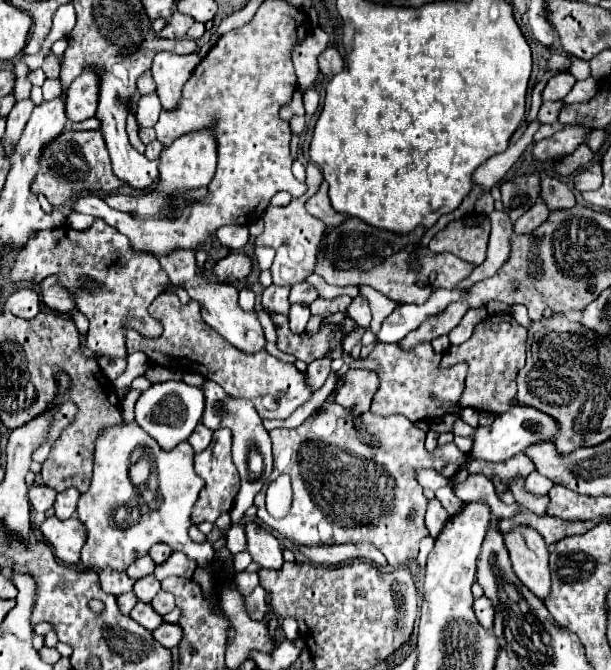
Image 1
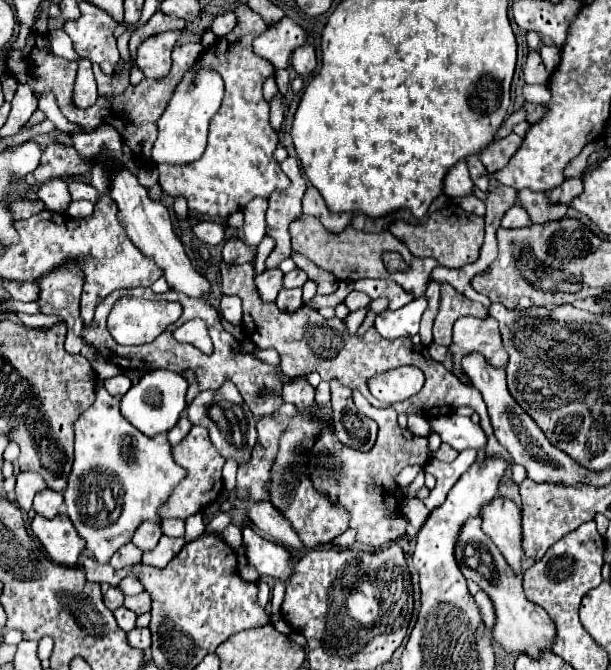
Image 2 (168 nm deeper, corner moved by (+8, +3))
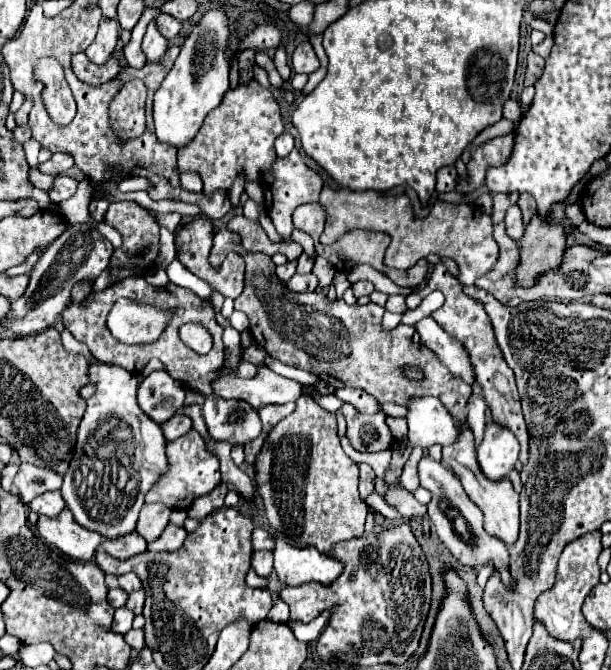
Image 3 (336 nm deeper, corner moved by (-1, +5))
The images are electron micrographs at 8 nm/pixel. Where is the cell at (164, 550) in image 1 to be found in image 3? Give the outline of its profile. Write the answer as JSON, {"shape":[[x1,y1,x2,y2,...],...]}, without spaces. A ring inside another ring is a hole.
{"shape":[[159,502,145,504,143,510,141,510,141,514,139,514,139,522,137,522,137,528,135,530,147,542,153,542,165,530,165,526,169,522,169,514,171,514,171,510,167,506,159,506]]}

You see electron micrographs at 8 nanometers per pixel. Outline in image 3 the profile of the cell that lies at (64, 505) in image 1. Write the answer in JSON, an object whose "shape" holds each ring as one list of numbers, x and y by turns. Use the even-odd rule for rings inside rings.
{"shape":[[43,492,39,498,33,498,29,502,29,510,43,514,43,516,57,516,65,508,65,502,61,498,61,492]]}

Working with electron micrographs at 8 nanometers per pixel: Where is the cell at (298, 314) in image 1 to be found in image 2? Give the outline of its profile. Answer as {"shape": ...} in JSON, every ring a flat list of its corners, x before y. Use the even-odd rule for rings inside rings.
{"shape":[[282,288,278,294,278,300,276,300,276,306,282,312,296,312,302,306,302,290,300,288,292,288,292,290]]}

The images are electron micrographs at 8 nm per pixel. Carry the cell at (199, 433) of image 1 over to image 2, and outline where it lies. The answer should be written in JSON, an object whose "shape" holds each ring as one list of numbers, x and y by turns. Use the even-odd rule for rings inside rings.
{"shape":[[182,414,182,418,178,420,178,424,168,432,168,442,174,446,174,444,180,444,186,436,188,436,188,432,190,432,190,428,192,428,192,424,190,424,190,420,186,418,186,414]]}

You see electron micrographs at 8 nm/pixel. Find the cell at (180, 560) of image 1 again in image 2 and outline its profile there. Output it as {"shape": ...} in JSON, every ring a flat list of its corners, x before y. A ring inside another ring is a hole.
{"shape":[[162,536,158,546,152,552,144,552,142,556,142,564,154,566,154,568,166,568,166,564,178,556,180,548,184,548,186,540,184,538,170,538,170,536]]}

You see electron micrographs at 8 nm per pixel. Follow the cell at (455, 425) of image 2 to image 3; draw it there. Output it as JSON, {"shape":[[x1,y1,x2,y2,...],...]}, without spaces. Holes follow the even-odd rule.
{"shape":[[423,396,409,398,407,402,407,426,409,442,417,448,429,448,433,444,453,444,459,430,455,418,439,402,439,398]]}

